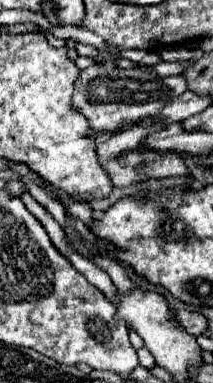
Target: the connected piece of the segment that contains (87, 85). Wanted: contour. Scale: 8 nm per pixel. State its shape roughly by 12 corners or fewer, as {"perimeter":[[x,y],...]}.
{"perimeter":[[88,67],[72,109],[94,129],[140,121],[186,91],[182,75]]}

